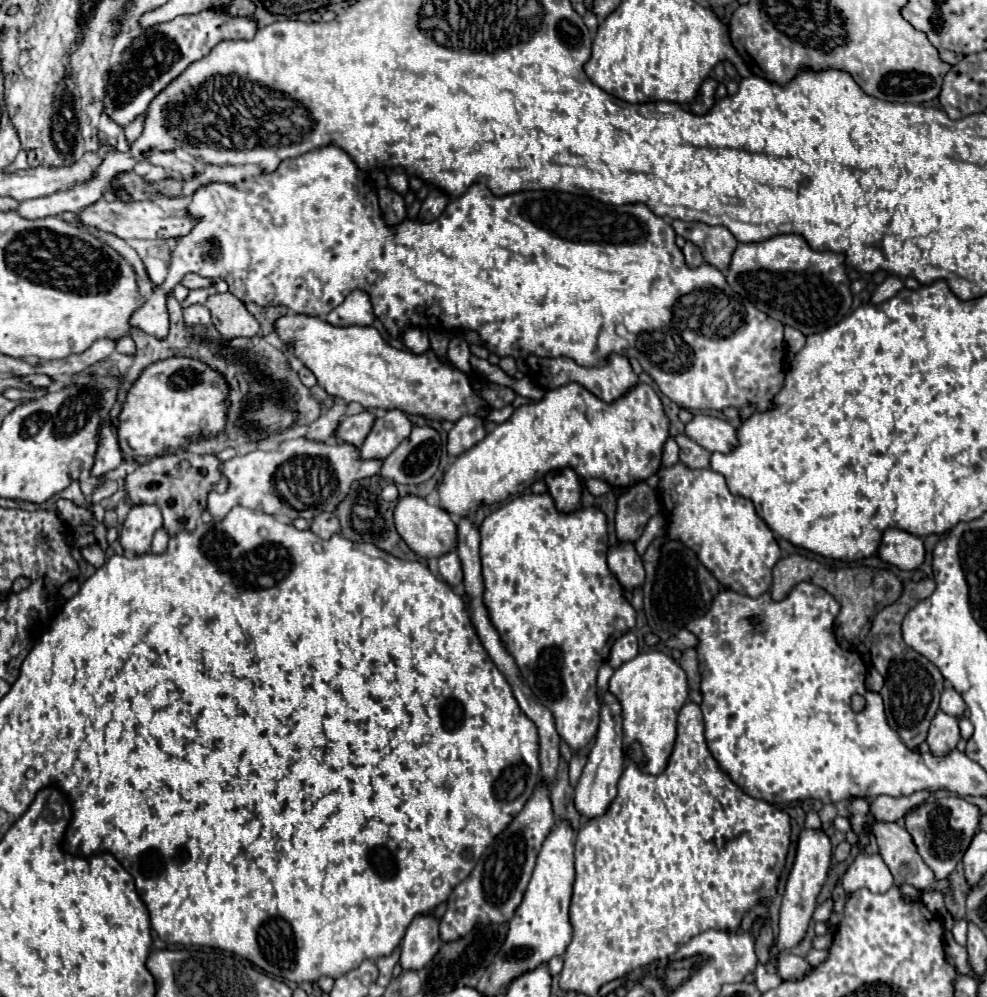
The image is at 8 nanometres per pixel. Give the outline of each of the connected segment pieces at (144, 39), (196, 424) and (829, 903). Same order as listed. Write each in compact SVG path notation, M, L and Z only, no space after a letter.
M220 8L176 16L170 22L154 24L142 30L140 36L130 46L126 46L120 72L106 76L106 92L102 98L106 116L120 128L126 128L134 118L146 112L152 96L156 96L160 88L166 88L192 62L204 58L220 40L252 40L256 30L258 22L254 18L234 18Z
M168 358L146 366L126 394L118 414L118 446L124 454L156 456L164 448L184 448L188 442L218 434L226 422L228 386L218 372L192 358Z
M828 898L826 902L822 902L822 904L816 908L814 918L820 920L820 922L826 922L826 920L832 918L832 914L834 914L834 898Z

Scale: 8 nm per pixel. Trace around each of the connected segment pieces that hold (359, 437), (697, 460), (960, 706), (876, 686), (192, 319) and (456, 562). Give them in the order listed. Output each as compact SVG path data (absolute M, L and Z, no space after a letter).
M360 412L360 414L352 414L352 416L346 414L338 420L338 428L334 432L334 438L360 448L360 444L364 442L364 436L368 436L372 424L374 422L372 422L370 412Z
M676 434L674 440L680 446L680 462L684 466L688 466L692 470L700 470L700 468L708 468L710 466L710 452L706 448L698 446L696 442L692 442L684 434Z
M946 688L942 692L942 698L940 698L940 710L950 714L950 716L956 716L956 718L962 718L964 716L964 710L966 710L966 704L962 700L962 696L954 690L954 688Z
M870 668L866 674L866 688L872 692L878 692L882 688L882 684L884 684L884 678L874 668Z
M194 304L194 306L186 308L184 310L184 324L188 328L192 328L192 326L208 326L210 324L210 312L208 312L208 308L204 308L200 304Z
M448 552L438 558L438 572L442 580L448 582L452 588L462 584L462 566L460 566L460 558L456 556L456 552Z

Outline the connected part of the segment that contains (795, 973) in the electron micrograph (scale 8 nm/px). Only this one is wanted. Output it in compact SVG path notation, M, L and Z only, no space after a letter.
M790 952L784 954L780 958L780 964L778 964L778 974L780 974L782 980L800 980L810 970L812 970L812 966L808 964L806 958L796 956L796 954L790 954Z

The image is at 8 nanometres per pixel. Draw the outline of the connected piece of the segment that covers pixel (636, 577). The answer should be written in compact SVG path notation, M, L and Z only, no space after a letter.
M618 544L608 552L608 568L616 580L626 588L640 588L644 582L644 566L632 544Z

